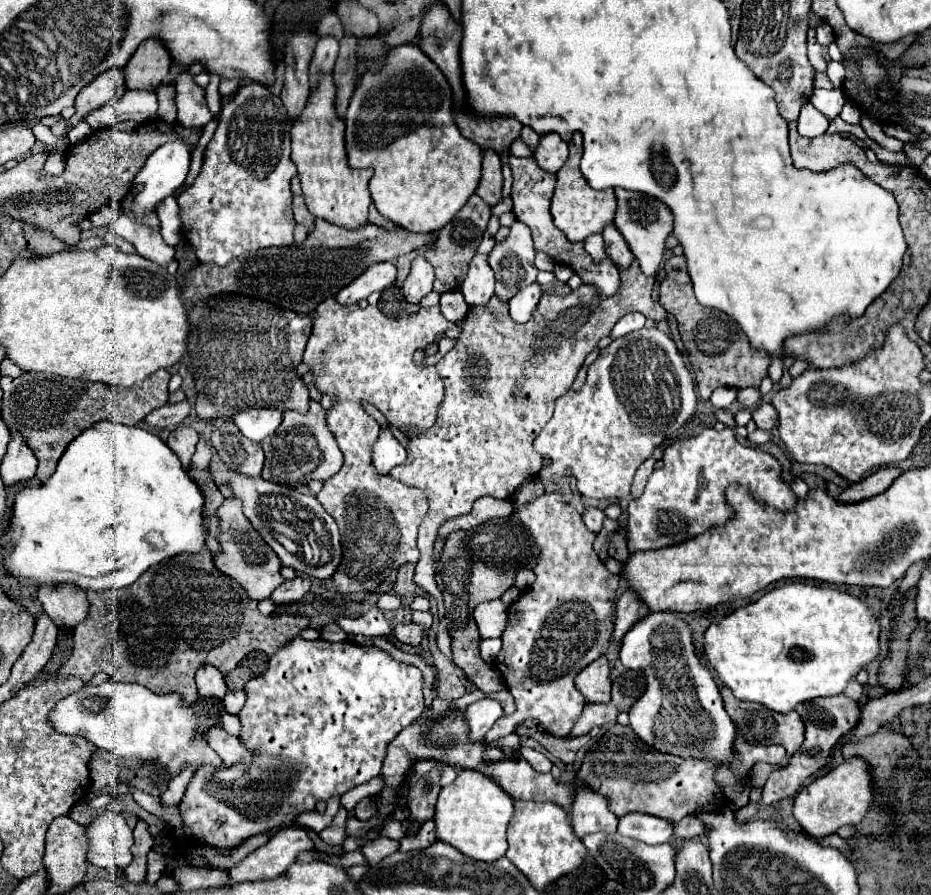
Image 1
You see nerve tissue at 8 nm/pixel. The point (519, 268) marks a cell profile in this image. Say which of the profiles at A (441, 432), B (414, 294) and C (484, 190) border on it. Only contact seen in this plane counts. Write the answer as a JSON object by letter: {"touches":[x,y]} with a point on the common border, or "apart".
{"A":{"touches":[499,298]},"B":"apart","C":"apart"}

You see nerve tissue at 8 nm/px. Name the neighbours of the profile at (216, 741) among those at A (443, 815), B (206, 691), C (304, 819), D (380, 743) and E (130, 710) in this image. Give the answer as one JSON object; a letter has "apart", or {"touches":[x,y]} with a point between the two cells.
{"A":"apart","B":"apart","C":"apart","D":{"touches":[247,749]},"E":{"touches":[211,746]}}

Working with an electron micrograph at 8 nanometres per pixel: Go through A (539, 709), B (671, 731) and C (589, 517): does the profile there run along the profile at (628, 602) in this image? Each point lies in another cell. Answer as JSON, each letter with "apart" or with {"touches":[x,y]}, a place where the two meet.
{"A":{"touches":[612,629]},"B":{"touches":[630,629]},"C":"apart"}

